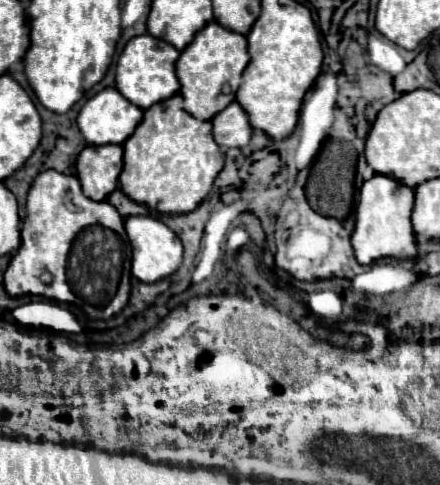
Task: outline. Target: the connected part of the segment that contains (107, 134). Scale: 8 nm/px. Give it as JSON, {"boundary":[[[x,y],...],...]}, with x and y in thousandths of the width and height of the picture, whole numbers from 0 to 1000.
{"boundary":[[[236,181],[186,219],[173,252],[200,297],[236,301],[236,297],[282,297],[286,285],[300,280],[318,247],[323,247],[323,227],[314,219],[295,214],[264,181]]]}

